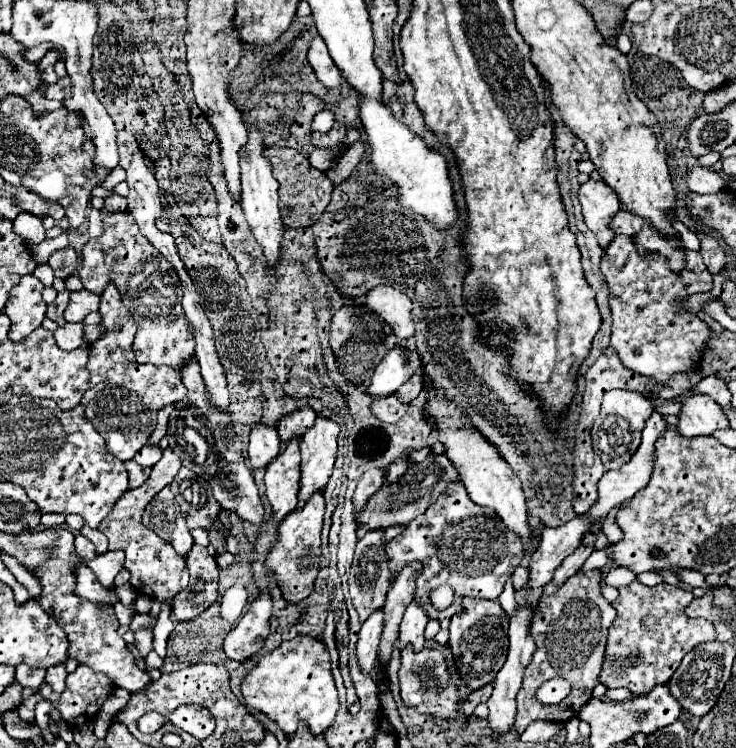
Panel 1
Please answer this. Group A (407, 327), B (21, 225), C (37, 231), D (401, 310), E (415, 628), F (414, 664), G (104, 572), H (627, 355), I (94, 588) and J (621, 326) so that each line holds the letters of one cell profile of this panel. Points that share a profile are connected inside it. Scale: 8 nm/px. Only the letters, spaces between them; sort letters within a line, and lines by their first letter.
A D
B C
E
F
G
H J
I

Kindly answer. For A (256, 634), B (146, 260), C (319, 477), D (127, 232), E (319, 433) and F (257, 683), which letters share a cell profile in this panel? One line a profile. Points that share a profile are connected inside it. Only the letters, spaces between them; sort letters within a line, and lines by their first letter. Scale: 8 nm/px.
A
B D
C E
F

